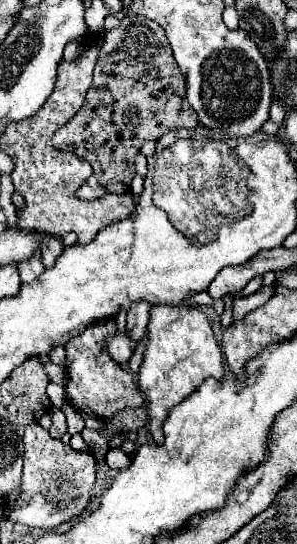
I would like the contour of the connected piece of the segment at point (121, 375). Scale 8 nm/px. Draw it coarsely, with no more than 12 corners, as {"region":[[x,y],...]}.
{"region":[[115,319],[65,343],[67,401],[99,419],[141,407],[105,351]]}

